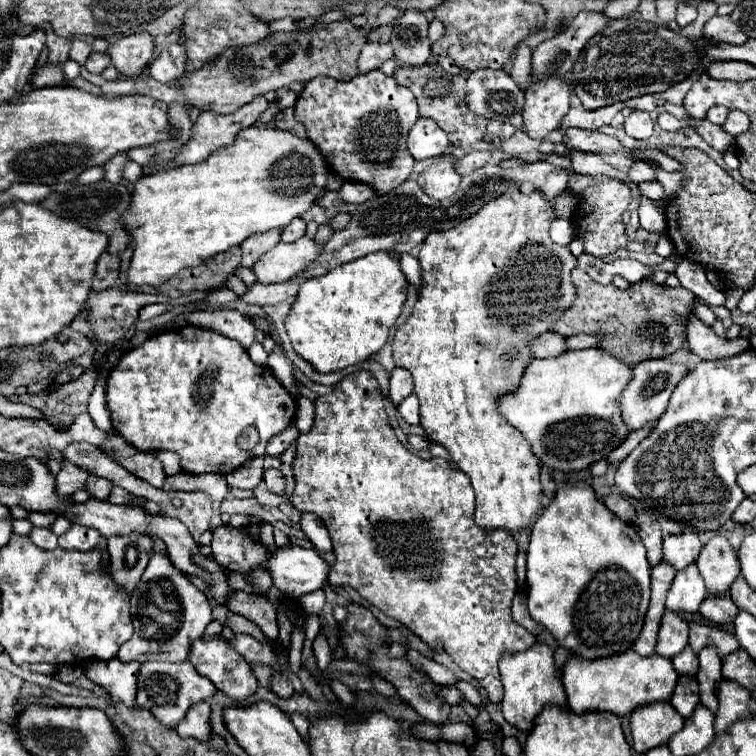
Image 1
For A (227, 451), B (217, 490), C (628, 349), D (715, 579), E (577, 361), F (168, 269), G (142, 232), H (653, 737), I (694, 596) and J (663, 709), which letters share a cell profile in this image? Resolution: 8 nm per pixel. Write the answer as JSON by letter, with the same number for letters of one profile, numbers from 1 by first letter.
{"A":1,"B":2,"C":3,"D":4,"E":5,"F":6,"G":6,"H":7,"I":8,"J":7}

